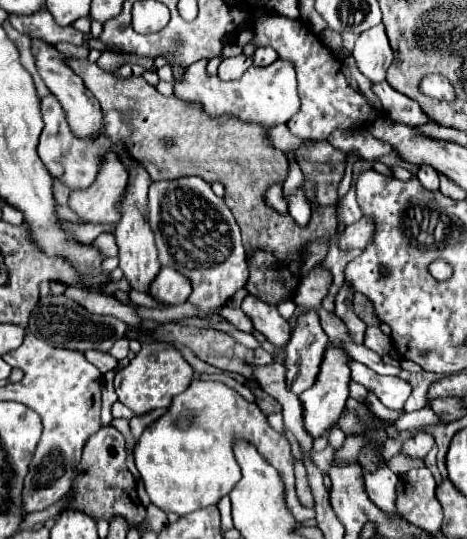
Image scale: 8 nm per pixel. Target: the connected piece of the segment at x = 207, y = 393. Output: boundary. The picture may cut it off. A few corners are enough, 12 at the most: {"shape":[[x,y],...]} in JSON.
{"shape":[[193,381],[135,445],[153,505],[187,515],[237,483],[233,437],[279,469],[299,523],[293,455],[263,411]]}

